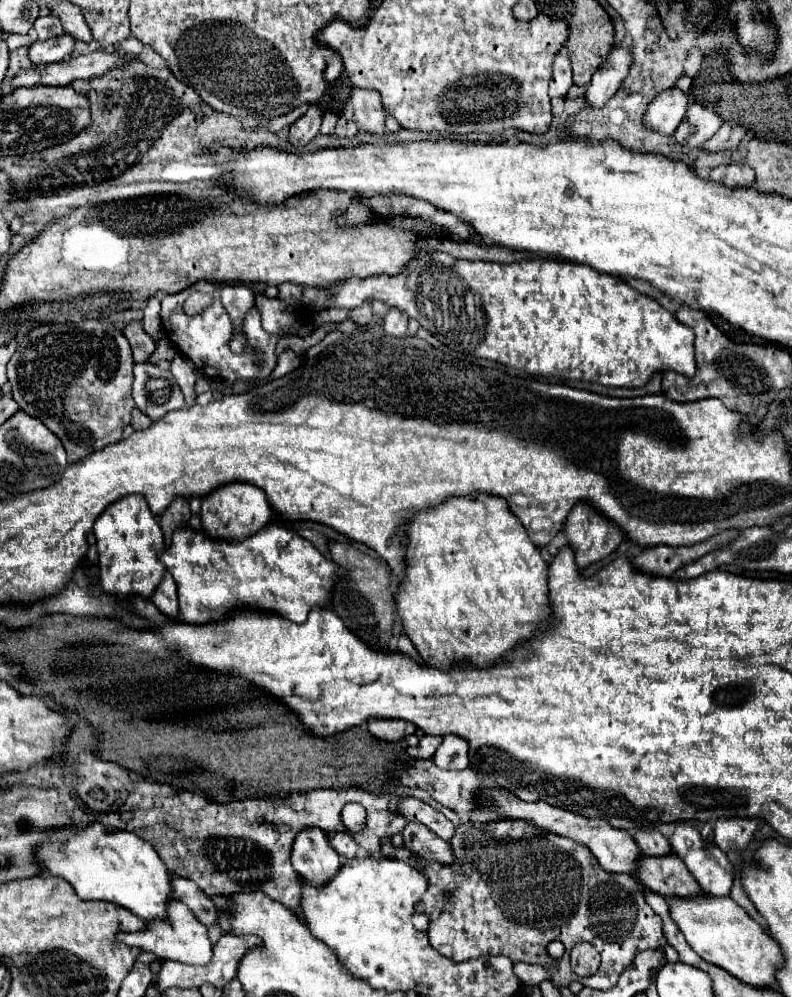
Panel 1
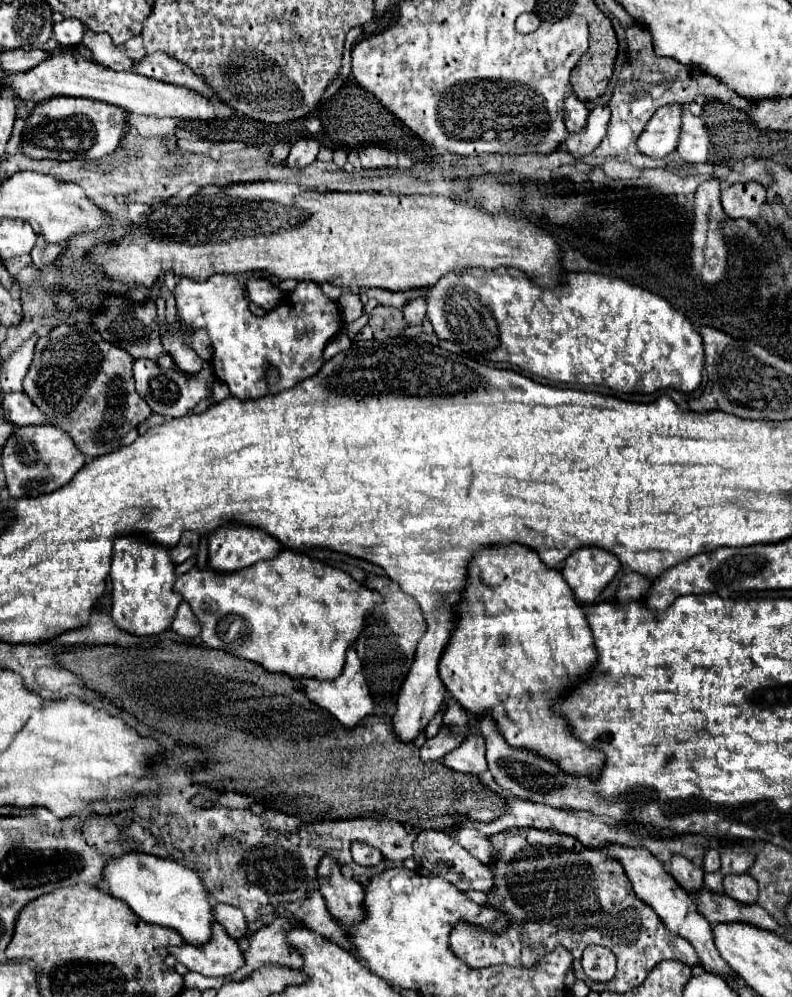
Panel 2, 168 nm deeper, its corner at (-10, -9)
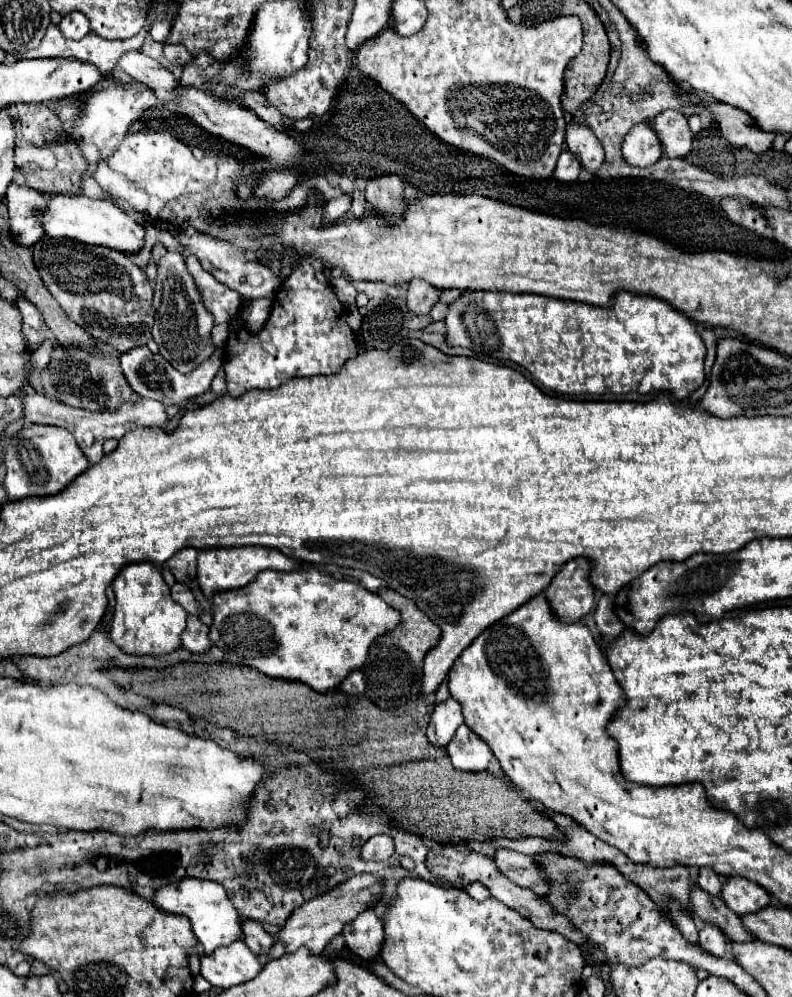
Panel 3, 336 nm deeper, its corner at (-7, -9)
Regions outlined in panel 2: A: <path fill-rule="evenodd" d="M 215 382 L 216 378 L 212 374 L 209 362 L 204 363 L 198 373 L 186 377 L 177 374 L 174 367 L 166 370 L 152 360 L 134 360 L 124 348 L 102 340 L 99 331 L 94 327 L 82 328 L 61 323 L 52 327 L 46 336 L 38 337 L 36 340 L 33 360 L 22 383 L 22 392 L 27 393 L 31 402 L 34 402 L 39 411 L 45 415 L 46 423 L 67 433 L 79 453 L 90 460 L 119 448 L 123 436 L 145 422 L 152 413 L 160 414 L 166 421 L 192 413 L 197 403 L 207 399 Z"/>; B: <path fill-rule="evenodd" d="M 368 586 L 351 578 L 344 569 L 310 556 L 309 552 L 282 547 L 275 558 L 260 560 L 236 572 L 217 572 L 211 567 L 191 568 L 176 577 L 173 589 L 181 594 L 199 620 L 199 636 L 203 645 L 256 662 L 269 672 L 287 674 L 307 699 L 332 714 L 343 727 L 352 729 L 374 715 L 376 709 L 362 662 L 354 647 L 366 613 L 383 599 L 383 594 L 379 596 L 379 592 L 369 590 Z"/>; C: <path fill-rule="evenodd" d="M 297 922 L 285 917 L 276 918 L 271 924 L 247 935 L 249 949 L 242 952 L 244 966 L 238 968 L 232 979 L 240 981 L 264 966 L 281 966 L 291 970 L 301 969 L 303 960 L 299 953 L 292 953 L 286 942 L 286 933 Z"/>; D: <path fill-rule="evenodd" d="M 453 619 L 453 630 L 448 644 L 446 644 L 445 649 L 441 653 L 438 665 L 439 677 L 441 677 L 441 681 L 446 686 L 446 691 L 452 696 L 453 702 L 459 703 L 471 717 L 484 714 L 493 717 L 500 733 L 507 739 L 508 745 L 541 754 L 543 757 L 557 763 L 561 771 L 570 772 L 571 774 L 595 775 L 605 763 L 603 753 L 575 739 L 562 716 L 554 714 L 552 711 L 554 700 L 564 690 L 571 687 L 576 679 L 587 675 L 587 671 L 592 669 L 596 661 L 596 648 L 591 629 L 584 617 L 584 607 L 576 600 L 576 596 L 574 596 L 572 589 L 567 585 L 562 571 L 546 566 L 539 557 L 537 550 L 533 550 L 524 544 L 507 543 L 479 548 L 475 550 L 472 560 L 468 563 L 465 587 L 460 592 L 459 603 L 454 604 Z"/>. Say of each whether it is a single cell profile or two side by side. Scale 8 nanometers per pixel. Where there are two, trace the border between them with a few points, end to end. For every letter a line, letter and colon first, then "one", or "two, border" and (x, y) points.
A: two, border (135, 360), (133, 362), (135, 390), (152, 412)
B: two, border (353, 645), (345, 652), (342, 670), (335, 677), (330, 679), (304, 676), (293, 678)
C: one
D: one

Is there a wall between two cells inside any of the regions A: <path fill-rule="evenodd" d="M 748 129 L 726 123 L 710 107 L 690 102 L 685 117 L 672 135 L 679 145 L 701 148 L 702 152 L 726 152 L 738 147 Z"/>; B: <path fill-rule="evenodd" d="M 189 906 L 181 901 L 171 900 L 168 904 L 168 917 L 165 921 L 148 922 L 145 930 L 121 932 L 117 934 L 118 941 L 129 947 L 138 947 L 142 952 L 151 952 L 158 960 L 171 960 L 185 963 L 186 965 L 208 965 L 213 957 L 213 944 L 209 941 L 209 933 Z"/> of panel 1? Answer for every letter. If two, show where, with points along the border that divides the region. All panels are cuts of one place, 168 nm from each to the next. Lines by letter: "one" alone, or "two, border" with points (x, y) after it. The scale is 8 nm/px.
A: two, border (723, 122), (712, 135), (700, 147)
B: one

